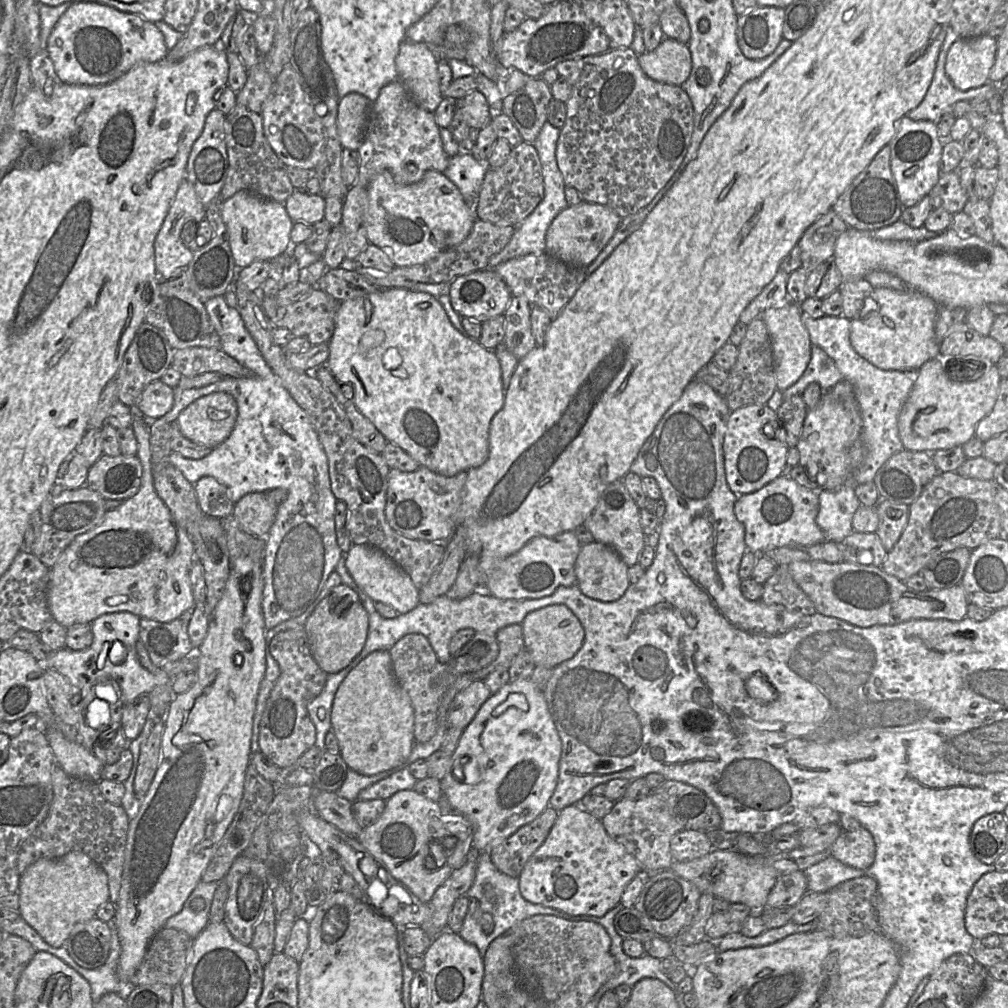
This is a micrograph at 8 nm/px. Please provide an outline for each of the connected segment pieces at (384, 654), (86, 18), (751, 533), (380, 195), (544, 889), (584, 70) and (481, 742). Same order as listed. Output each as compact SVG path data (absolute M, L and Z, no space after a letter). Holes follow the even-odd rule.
M376 650L360 661L339 685L332 705L331 731L339 743L339 754L347 766L363 775L376 775L407 766L415 743L414 709L408 694L397 682L388 650Z
M93 2L70 3L48 37L47 51L62 82L87 86L109 84L135 65L158 62L169 52L155 23Z
M783 475L755 492L738 495L734 505L735 516L745 526L747 550L755 553L788 545L806 546L824 542L825 534L816 523L818 512L818 492Z
M437 170L426 171L421 181L409 185L396 183L393 175L384 171L376 175L368 187L368 207L364 215L368 240L388 254L396 267L426 263L442 251L458 245L470 234L475 220L472 205L466 202L456 185Z
M580 804L563 808L543 844L525 864L519 876L521 895L533 904L561 910L569 915L602 917L621 902L629 882L643 869L622 845L606 832L602 819L597 819Z
M627 47L581 57L566 58L555 64L558 74L567 76L572 84L572 93L566 102L567 117L564 126L560 130L556 148L556 159L562 172L565 186L571 186L579 191L584 201L611 208L621 218L647 206L675 174L690 145L694 126L694 110L688 94L681 86L661 83L649 78L641 69L638 57L639 55L631 47Z
M521 679L509 681L503 687L501 687L496 693L491 696L481 705L479 711L463 730L462 735L459 739L458 745L452 754L452 767L447 771L441 781L442 792L438 805L440 807L440 814L436 819L431 822L431 837L438 839L442 844L443 837L455 835L460 840L465 839L465 835L470 833L471 827L473 828L473 848L477 851L489 851L490 847L496 843L508 838L510 835L515 833L520 827L532 822L536 819L547 807L549 807L549 800L555 790L558 775L559 775L559 762L562 752L562 742L556 729L554 720L548 708L544 693L539 689L530 679ZM467 756L467 765L471 759L477 759L479 767L479 782L476 784L466 784L463 781L459 781L454 775L454 769L459 764L462 757Z

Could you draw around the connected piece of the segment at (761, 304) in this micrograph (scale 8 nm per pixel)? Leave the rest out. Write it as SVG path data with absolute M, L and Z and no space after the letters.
M779 269L770 283L746 306L739 321L749 324L771 307L778 307L787 301L787 281L790 274Z

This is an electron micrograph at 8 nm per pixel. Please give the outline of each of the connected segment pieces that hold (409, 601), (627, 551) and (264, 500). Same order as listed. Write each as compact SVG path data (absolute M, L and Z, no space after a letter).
M352 544L347 554L344 555L350 575L373 601L393 607L398 614L405 614L419 604L419 589L409 574L378 548Z
M622 479L608 484L601 492L598 503L583 525L591 532L595 541L613 548L628 565L638 563L646 544L646 535L640 521L640 508L630 495Z
M254 492L235 503L233 516L245 532L265 538L275 521L277 508L278 505L269 500L265 493Z

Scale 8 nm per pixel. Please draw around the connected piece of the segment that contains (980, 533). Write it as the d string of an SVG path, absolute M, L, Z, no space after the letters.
M939 472L909 506L908 523L882 563L883 571L904 582L919 574L940 554L957 548L973 550L1003 536L1001 516L995 502L997 487L994 480L967 478L957 472Z

